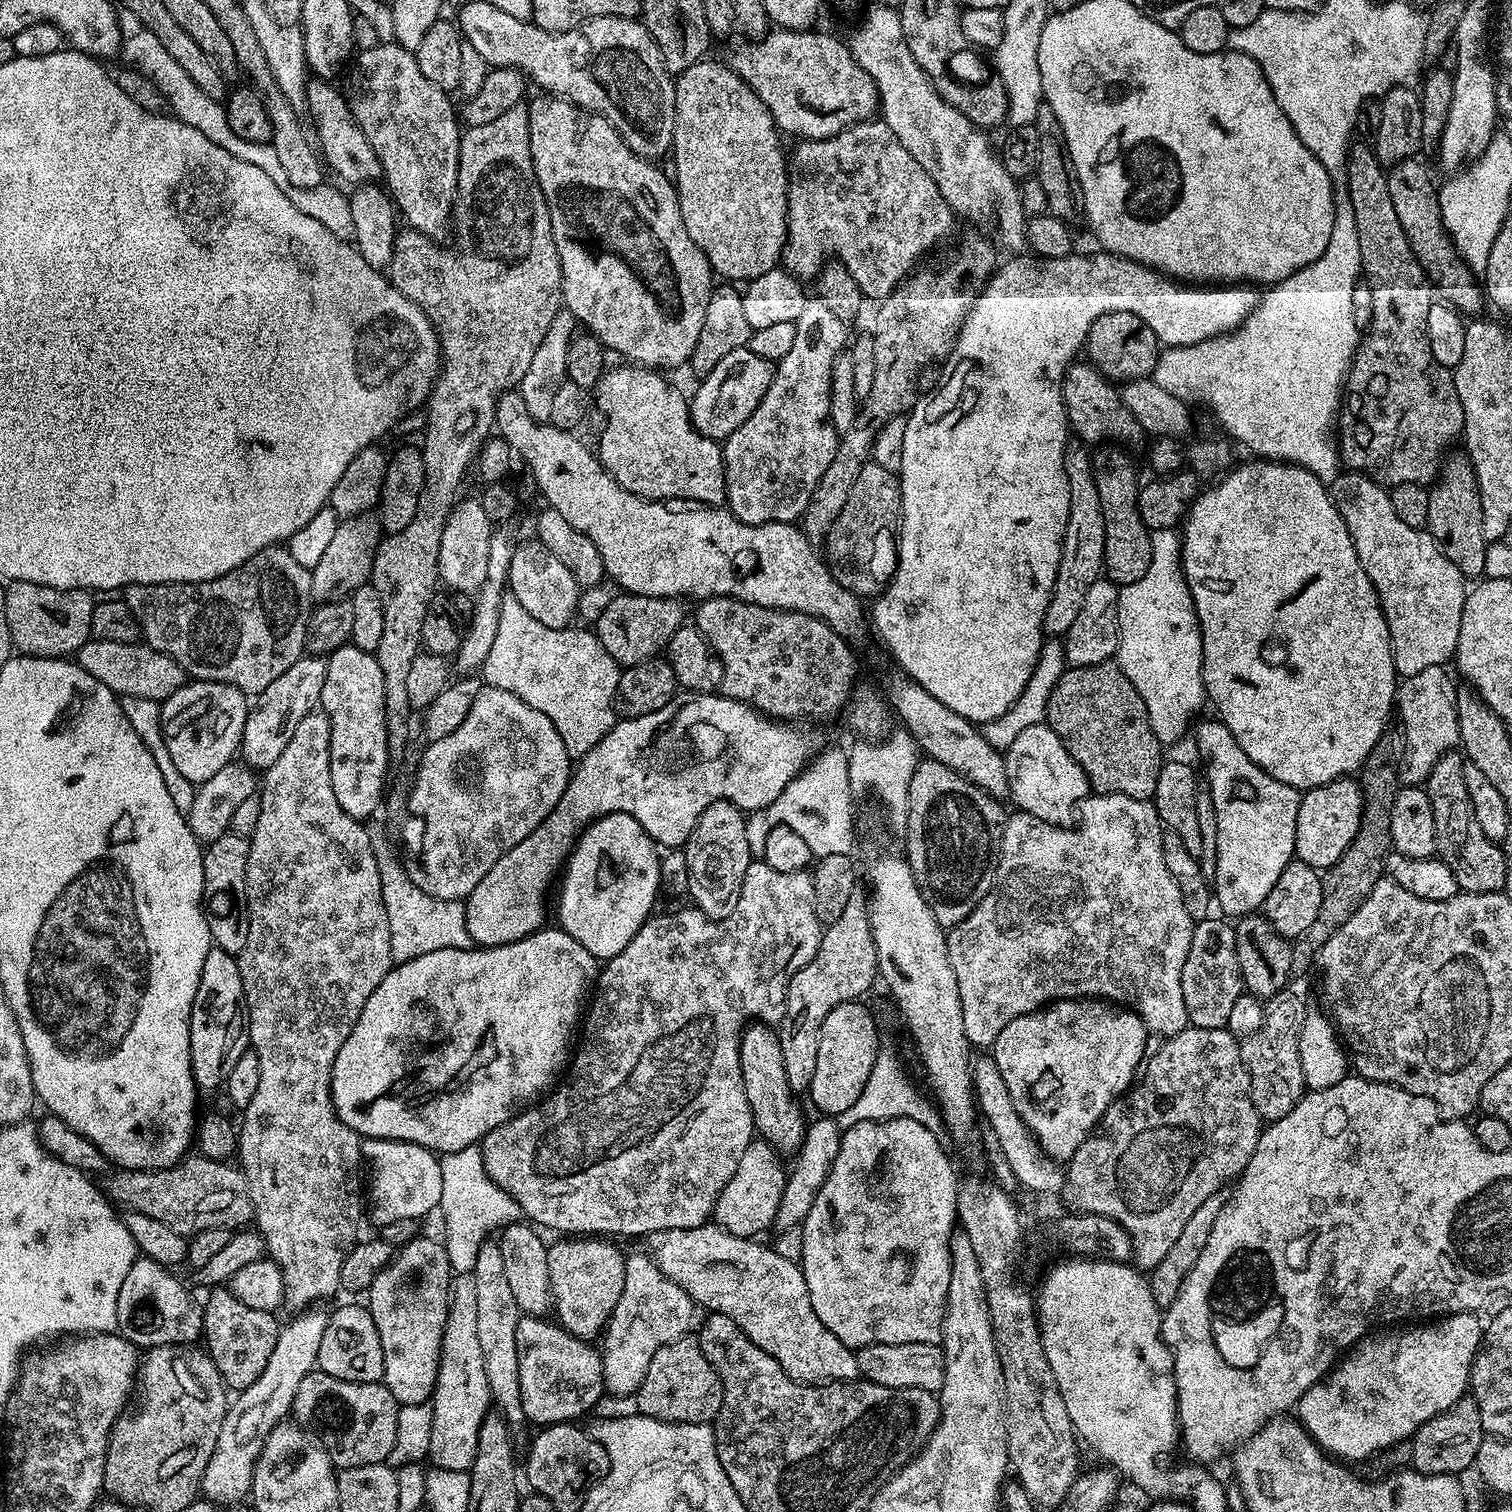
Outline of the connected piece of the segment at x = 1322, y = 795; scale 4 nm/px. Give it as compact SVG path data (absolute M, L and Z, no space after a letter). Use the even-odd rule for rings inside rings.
M1352 778L1326 782L1326 786L1307 789L1301 795L1296 823L1295 859L1306 862L1311 868L1326 870L1342 858L1346 846L1354 842L1363 814L1363 790Z

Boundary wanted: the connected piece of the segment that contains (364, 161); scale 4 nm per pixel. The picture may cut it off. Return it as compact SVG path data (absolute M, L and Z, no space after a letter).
M312 78L309 79L306 90L306 116L312 119L312 128L316 131L314 140L318 145L319 155L327 167L329 164L342 179L349 180L349 185L359 186L365 182L379 181L382 173L378 154L374 154L366 134L362 134L358 122L354 122L354 114L350 114L350 106L344 101L343 91L334 85L336 84L327 79Z

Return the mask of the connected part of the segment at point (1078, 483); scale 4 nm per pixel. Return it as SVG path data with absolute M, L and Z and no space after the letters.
M1073 447L1065 455L1064 465L1066 466L1066 478L1070 486L1070 518L1064 531L1064 545L1062 546L1062 558L1058 566L1056 581L1052 587L1050 606L1046 608L1044 619L1044 631L1049 637L1063 638L1067 636L1070 626L1078 619L1078 613L1082 610L1082 602L1086 602L1086 594L1090 586L1101 579L1104 566L1104 519L1102 518L1102 498L1098 498L1098 486L1092 477L1092 462L1089 453L1084 453L1083 447Z

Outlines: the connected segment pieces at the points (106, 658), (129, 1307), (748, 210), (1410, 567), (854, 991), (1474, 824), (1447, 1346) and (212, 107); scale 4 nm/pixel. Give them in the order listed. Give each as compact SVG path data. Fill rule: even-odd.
M89 638L75 652L74 663L86 670L86 674L94 674L94 678L98 678L102 686L110 686L110 690L115 692L117 697L133 696L162 702L186 683L185 670L178 666L178 662L174 662L174 658L155 652L144 642L127 644Z
M138 1258L126 1273L122 1290L118 1290L119 1335L135 1344L137 1349L147 1350L167 1344L195 1345L204 1335L204 1309L184 1289L184 1284L164 1265L147 1258Z
M703 58L680 75L675 77L674 83L674 138L672 139L672 150L670 161L676 167L674 172L674 183L676 186L676 197L682 214L682 222L686 226L686 234L694 238L698 250L706 254L713 273L725 281L731 282L736 279L753 280L762 274L769 272L771 268L781 263L785 245L788 243L788 160L786 159L786 148L780 145L782 139L772 115L767 106L754 94L754 90L746 81L735 72L727 63L719 64L711 58Z
M1341 471L1330 491L1342 522L1346 522L1346 530L1350 530L1358 562L1362 562L1362 570L1366 570L1380 599L1380 609L1390 630L1397 677L1413 676L1430 666L1447 665L1455 657L1458 646L1466 577L1442 554L1430 533L1406 526L1394 514L1389 489L1377 484L1371 476Z
M863 891L850 894L850 902L846 910L842 910L842 918L823 929L820 945L812 961L802 966L794 978L790 978L788 1001L778 1031L782 1042L782 1058L786 1058L786 1078L793 1093L807 1093L814 1078L814 1066L818 1063L818 1038L822 1034L822 1022L826 1022L826 1014L830 1014L834 1006L842 1006L842 1002L860 1000L863 992L872 983L877 983L876 947L868 917L869 907L869 897L865 893L863 896Z
M1459 751L1447 752L1434 770L1430 770L1426 781L1426 791L1434 810L1434 830L1436 831L1436 856L1454 870L1454 878L1461 890L1466 892L1498 892L1506 882L1506 858L1504 849L1497 841L1482 834L1478 818L1474 818L1474 806L1470 806L1470 793L1466 790L1466 760Z
M1453 1312L1433 1319L1431 1322L1412 1322L1407 1326L1388 1326L1383 1330L1373 1330L1367 1336L1363 1336L1361 1340L1357 1340L1351 1348L1347 1349L1346 1355L1331 1371L1321 1376L1318 1383L1310 1386L1310 1390L1306 1390L1300 1395L1294 1412L1295 1415L1300 1415L1300 1420L1304 1423L1305 1430L1308 1431L1307 1439L1337 1461L1352 1462L1348 1460L1353 1460L1353 1462L1359 1462L1370 1458L1378 1450L1386 1450L1386 1446L1394 1446L1402 1440L1411 1438L1427 1420L1445 1412L1450 1406L1454 1406L1454 1402L1461 1400L1469 1391L1472 1379L1472 1363L1476 1357L1477 1350L1480 1348L1482 1339L1482 1320L1480 1324L1478 1317L1479 1315L1471 1312Z
M146 30L136 31L140 32L123 37L122 57L124 56L126 63L133 64L160 91L161 98L172 107L169 108L171 115L186 122L186 126L194 126L194 130L202 133L202 138L210 138L210 142L214 142L214 146L222 146L226 154L234 154L234 158L242 158L242 162L250 162L258 166L258 170L263 170L278 185L278 190L282 190L282 194L286 194L286 198L290 198L290 202L298 206L298 210L302 210L302 214L310 214L310 218L322 222L323 228L330 230L330 234L345 238L354 237L354 222L350 219L350 206L345 193L340 193L336 188L321 187L317 191L316 188L294 186L294 182L286 178L286 169L283 168L278 154L274 154L271 144L246 142L246 138L238 138L238 134L230 130L228 119L224 114L224 104L202 94L202 90L198 90L198 85L186 75L186 70L182 70L182 66L178 66L178 62L174 62L174 58L166 54L166 46L162 46L162 42L154 38L154 34Z

